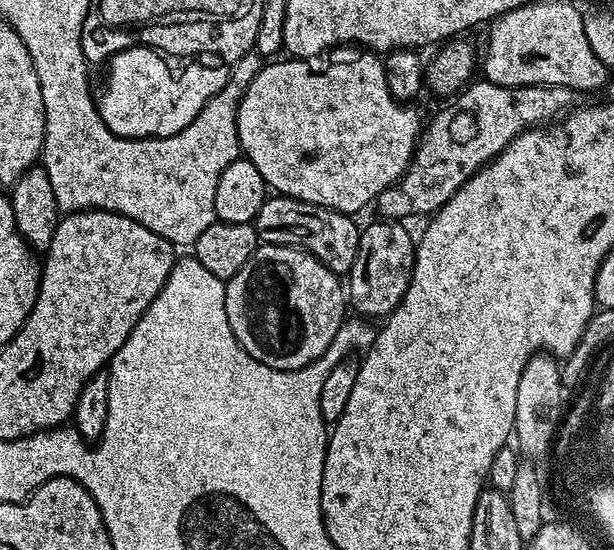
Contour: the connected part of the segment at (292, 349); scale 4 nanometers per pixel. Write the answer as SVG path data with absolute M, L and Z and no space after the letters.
M259 243L252 258L248 258L248 262L236 270L234 277L226 281L226 313L228 326L232 326L238 345L252 354L252 358L276 370L296 372L326 353L342 321L347 319L348 296L343 281L332 270L325 268L311 252L288 244Z

